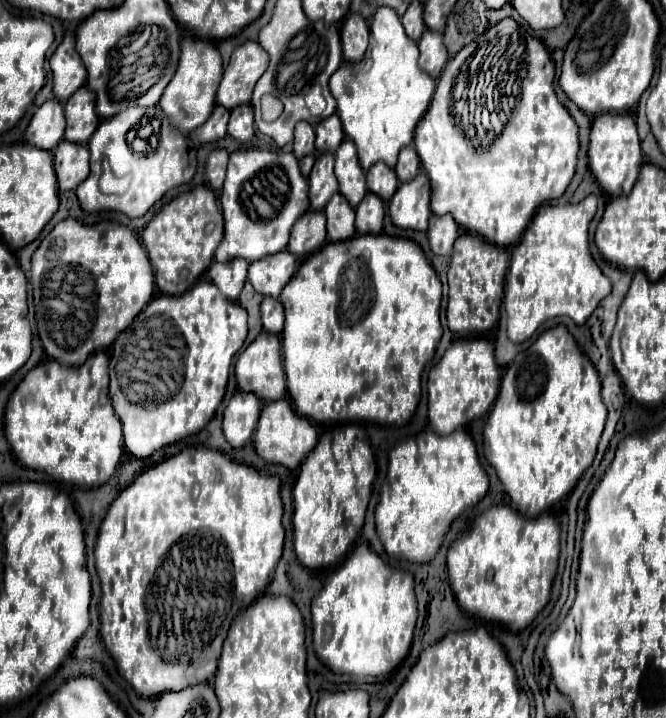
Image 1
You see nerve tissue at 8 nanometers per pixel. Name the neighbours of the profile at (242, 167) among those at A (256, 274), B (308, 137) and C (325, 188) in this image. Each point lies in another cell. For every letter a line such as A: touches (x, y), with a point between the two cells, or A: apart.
A: touches (267, 255)
B: touches (294, 153)
C: touches (307, 194)

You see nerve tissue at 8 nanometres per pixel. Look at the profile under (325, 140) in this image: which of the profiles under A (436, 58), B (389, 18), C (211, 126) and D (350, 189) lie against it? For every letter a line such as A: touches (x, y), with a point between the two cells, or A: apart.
A: apart
B: touches (342, 123)
C: apart
D: touches (339, 144)

